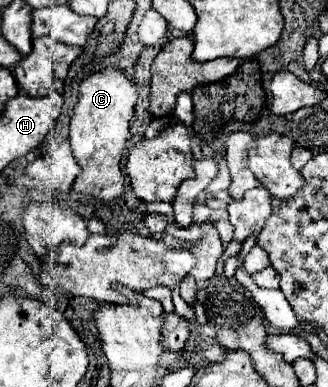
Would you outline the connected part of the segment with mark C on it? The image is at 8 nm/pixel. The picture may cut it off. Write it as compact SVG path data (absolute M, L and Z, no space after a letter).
M106 68L90 74L80 84L80 100L74 108L70 120L70 146L72 154L82 168L74 180L74 192L90 198L98 198L102 204L114 202L124 192L124 174L120 170L122 156L126 152L126 142L130 140L130 118L136 104L136 88L132 80L124 76L122 70Z

